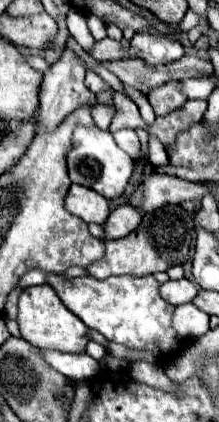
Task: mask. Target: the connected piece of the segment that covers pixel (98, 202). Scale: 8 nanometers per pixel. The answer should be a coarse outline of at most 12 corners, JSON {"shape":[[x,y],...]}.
{"shape":[[72,184],[66,210],[104,224],[110,204],[98,192]]}

